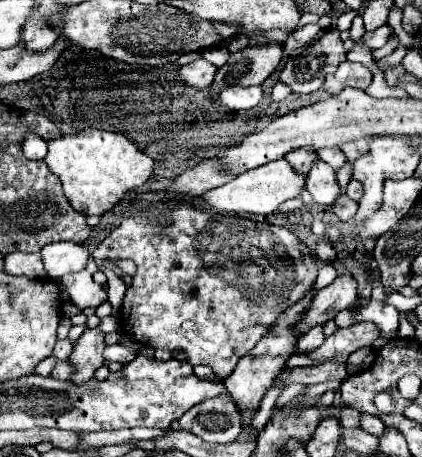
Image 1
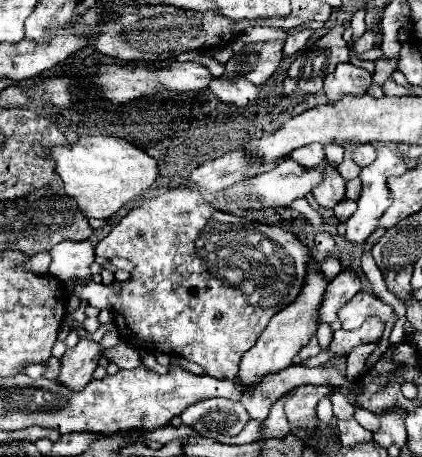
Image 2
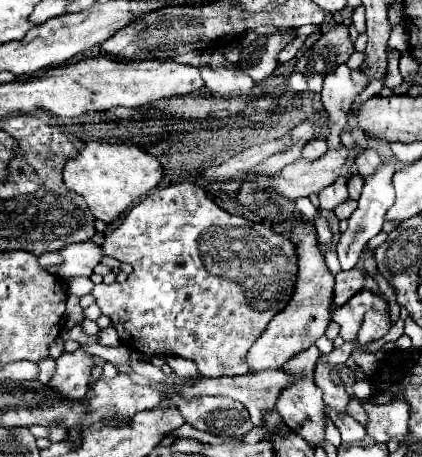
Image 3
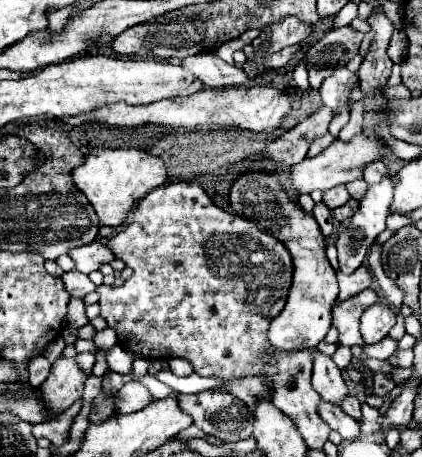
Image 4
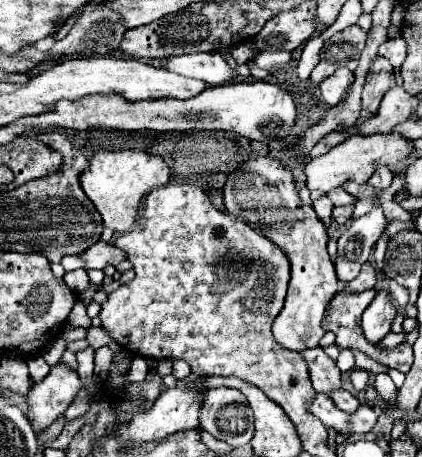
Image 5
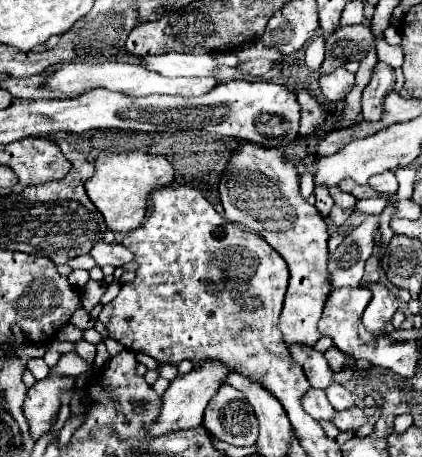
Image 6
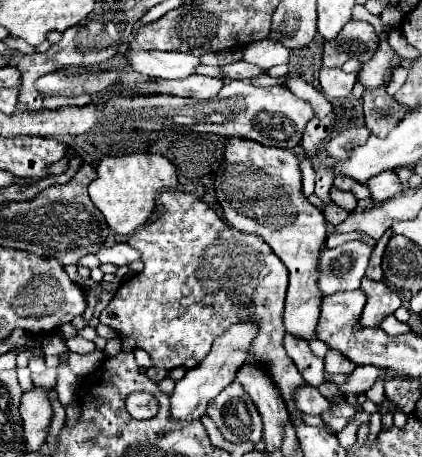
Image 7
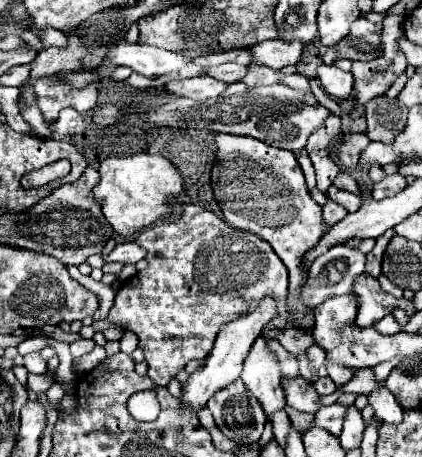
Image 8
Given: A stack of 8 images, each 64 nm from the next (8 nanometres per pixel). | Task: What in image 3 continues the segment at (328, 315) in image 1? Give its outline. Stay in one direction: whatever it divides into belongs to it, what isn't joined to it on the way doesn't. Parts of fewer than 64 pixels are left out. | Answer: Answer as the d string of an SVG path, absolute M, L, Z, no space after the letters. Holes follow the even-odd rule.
M352 268L348 272L338 272L336 274L336 294L334 294L334 308L340 308L342 304L346 304L346 300L350 300L356 292L360 292L364 288L364 280L366 274L362 268Z

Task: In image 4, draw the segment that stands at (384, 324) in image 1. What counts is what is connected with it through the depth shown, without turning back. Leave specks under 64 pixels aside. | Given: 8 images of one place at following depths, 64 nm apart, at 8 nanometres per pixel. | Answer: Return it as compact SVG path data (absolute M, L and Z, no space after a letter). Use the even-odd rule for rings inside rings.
M372 288L352 296L350 300L336 302L332 308L332 326L338 328L340 346L364 346L360 336L360 318L364 310L378 300L378 294Z

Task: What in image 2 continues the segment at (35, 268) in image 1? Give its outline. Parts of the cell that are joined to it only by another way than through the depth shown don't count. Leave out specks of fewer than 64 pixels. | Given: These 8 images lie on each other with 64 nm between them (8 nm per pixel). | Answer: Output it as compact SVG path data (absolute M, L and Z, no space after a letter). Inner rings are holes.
M42 252L42 254L36 254L32 256L26 264L24 264L26 270L32 270L36 274L48 274L48 268L50 268L50 254L48 252Z

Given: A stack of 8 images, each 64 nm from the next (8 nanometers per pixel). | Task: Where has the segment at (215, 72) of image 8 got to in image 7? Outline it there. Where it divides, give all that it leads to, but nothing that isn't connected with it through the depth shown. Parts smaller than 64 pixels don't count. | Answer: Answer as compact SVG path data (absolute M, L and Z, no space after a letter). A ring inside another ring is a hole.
M234 62L234 64L226 64L220 68L220 74L224 80L250 80L254 76L260 74L262 68L248 64L248 62Z

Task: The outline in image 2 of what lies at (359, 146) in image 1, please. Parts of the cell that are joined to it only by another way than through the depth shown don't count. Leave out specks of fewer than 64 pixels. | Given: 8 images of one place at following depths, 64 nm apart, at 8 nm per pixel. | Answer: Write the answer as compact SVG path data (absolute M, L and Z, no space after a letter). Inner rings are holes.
M362 144L356 152L354 152L354 162L364 168L368 164L372 164L376 160L376 148L372 144Z

